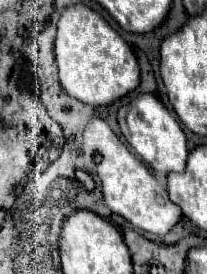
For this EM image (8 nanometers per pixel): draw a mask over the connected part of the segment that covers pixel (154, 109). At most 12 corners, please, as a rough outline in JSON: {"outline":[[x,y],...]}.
{"outline":[[153,94],[117,112],[125,140],[155,174],[185,172],[179,122]]}

